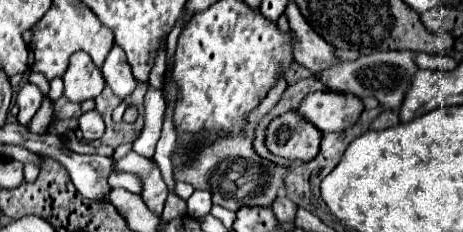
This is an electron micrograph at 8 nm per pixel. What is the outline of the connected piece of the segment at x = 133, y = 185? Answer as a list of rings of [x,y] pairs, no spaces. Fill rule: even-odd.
[[[110,157],[112,161],[112,169],[109,176],[109,184],[111,188],[127,188],[129,192],[135,192],[135,194],[141,194],[141,182],[135,174],[128,172],[117,172],[114,170],[115,160]]]

